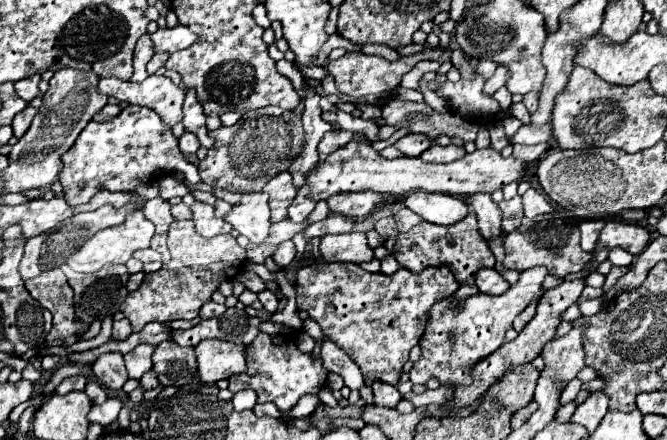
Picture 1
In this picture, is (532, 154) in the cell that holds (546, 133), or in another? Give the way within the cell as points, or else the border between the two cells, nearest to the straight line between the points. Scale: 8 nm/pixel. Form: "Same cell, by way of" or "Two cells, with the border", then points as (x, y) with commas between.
Two cells, with the border (513, 145), (523, 144), (526, 146), (533, 146), (541, 143), (551, 144)

